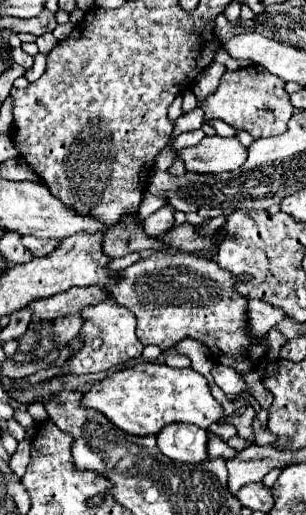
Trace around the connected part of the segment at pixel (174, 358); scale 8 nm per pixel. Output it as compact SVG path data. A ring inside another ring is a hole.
M174 346L164 352L165 363L171 367L186 368L191 366L191 361L185 355L180 355L174 351Z

